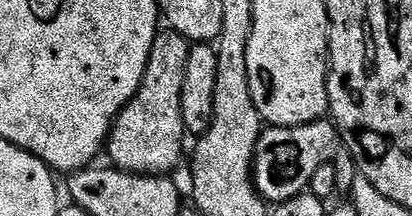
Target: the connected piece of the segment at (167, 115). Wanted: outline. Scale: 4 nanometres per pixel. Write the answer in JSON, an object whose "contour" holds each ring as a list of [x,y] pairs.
{"contour":[[[173,31],[159,32],[152,43],[138,94],[125,105],[110,126],[108,153],[123,173],[170,175],[182,157],[182,76],[191,46]]]}

